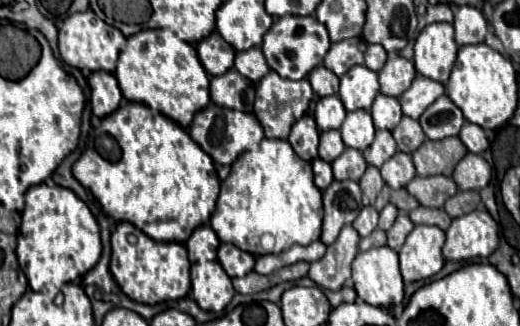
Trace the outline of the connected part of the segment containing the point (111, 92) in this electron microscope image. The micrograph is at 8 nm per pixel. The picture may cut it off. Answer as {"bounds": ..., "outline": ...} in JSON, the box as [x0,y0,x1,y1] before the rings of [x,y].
{"bounds":[87,71,121,119],"outline":[[[97,71],[97,73],[91,73],[87,81],[91,87],[93,113],[99,119],[111,115],[121,103],[121,89],[117,85],[115,75],[107,73],[107,71]]]}

